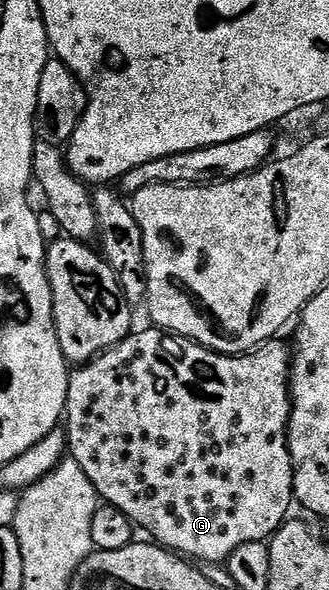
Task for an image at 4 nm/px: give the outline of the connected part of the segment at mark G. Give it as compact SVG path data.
M156 327L148 328L143 330L142 333L137 333L138 331L130 332L129 336L123 338L115 347L111 347L106 353L100 353L95 360L88 361L86 365L76 366L70 372L69 386L67 387L67 403L65 404L65 416L63 418L63 428L67 434L68 456L75 463L79 463L79 467L83 467L83 472L87 474L87 479L91 479L98 498L104 504L114 505L119 511L123 511L123 515L127 515L127 519L132 521L140 532L142 529L143 532L150 533L153 536L150 538L156 544L180 555L182 558L192 559L197 563L228 562L230 555L239 547L243 547L243 543L255 543L256 541L268 542L273 534L285 524L287 518L290 516L289 508L294 508L295 505L295 498L293 496L293 464L291 463L291 455L289 454L289 413L293 410L293 403L289 396L289 370L291 368L290 346L288 344L285 346L281 342L281 339L274 339L272 341L266 341L260 349L254 349L240 355L230 355L228 353L215 353L211 349L205 349L201 345L197 345L194 341L187 341L183 337L164 332Z

